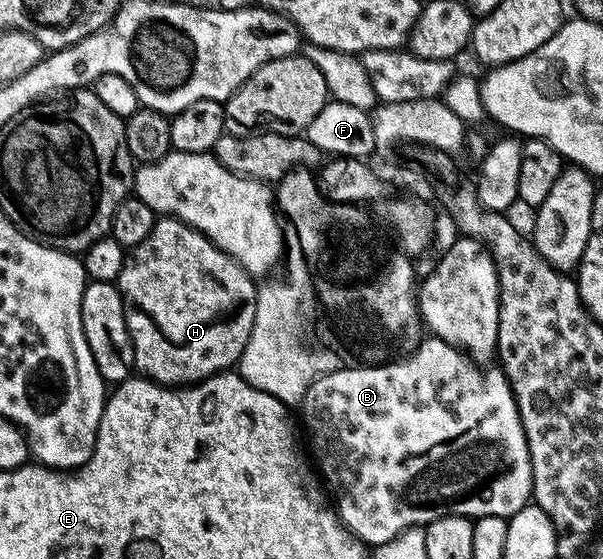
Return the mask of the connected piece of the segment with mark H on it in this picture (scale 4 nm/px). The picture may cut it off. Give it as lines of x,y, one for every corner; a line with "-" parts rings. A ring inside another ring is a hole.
173,217
157,220
150,237
133,248
134,260
117,277
126,308
134,363
143,376
170,385
190,385
233,368
244,353
256,317
255,280
250,272
226,255
199,231

